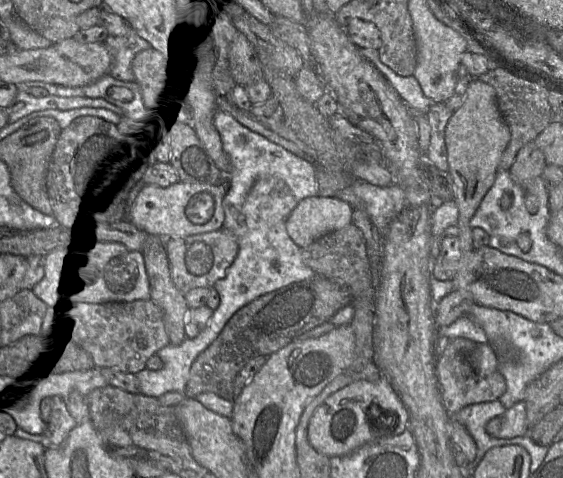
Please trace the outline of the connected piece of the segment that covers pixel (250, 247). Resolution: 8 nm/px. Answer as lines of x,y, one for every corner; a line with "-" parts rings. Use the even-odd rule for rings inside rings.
221,109
215,115
214,124
231,163
231,171
225,173
228,181
223,198
223,227
236,237
239,251
225,276
214,285
220,304
206,327
195,338
186,338
180,345
170,343
160,349
155,354
163,361
160,370
145,368
135,374
139,380
139,394
146,396
158,398
170,391
184,393
193,362
239,309
262,295
315,275
303,262
302,248
290,238
286,229
286,220
298,203
319,193
315,165
248,129

